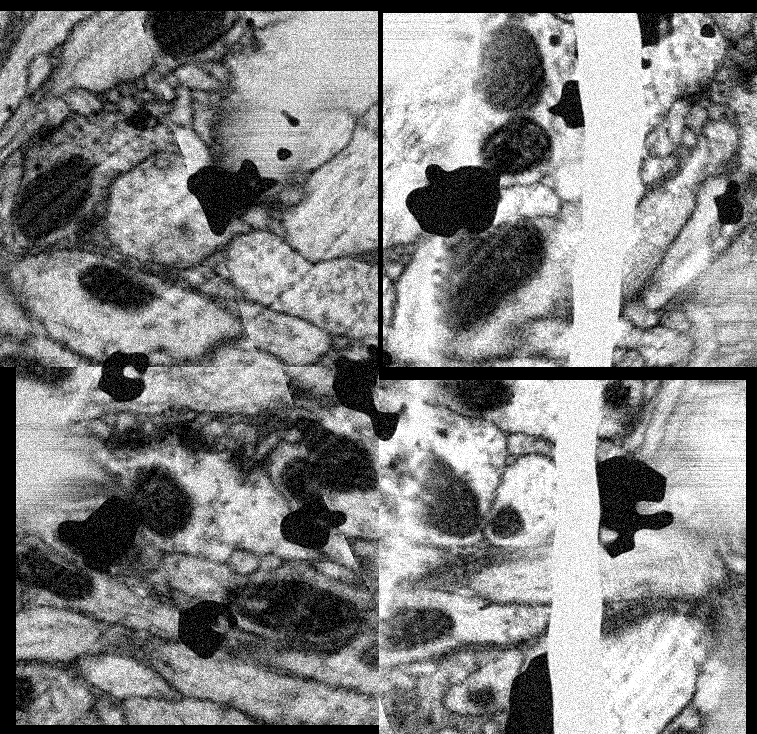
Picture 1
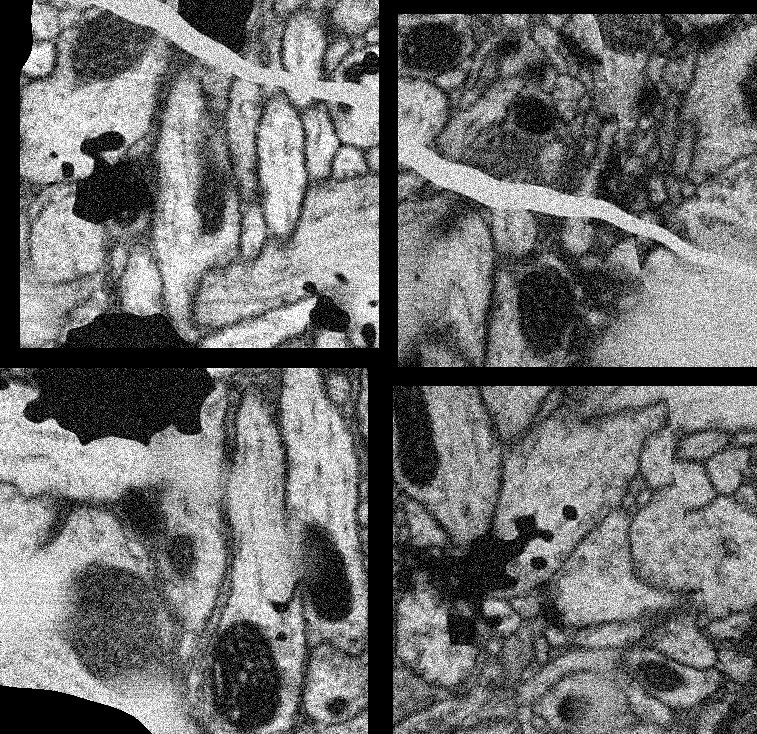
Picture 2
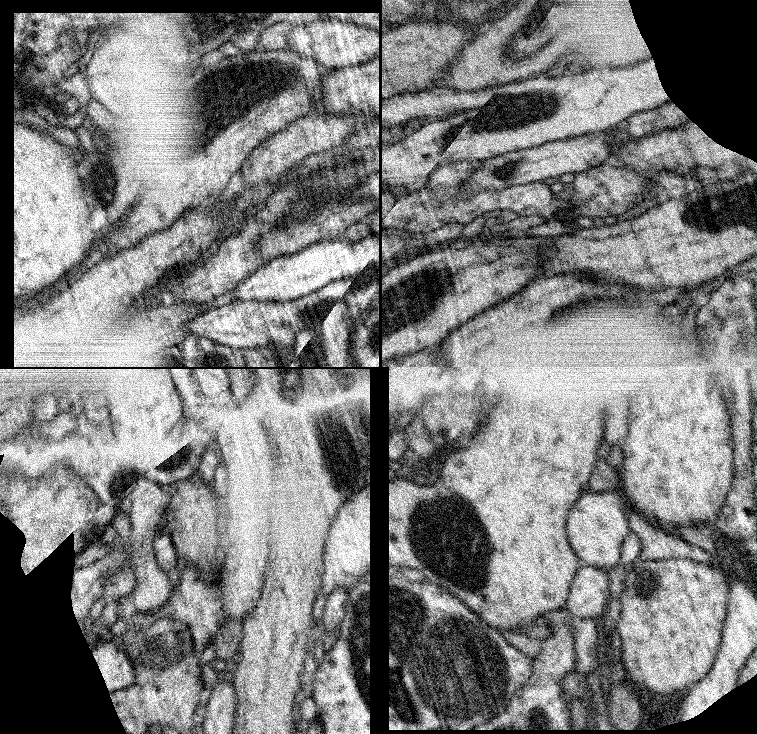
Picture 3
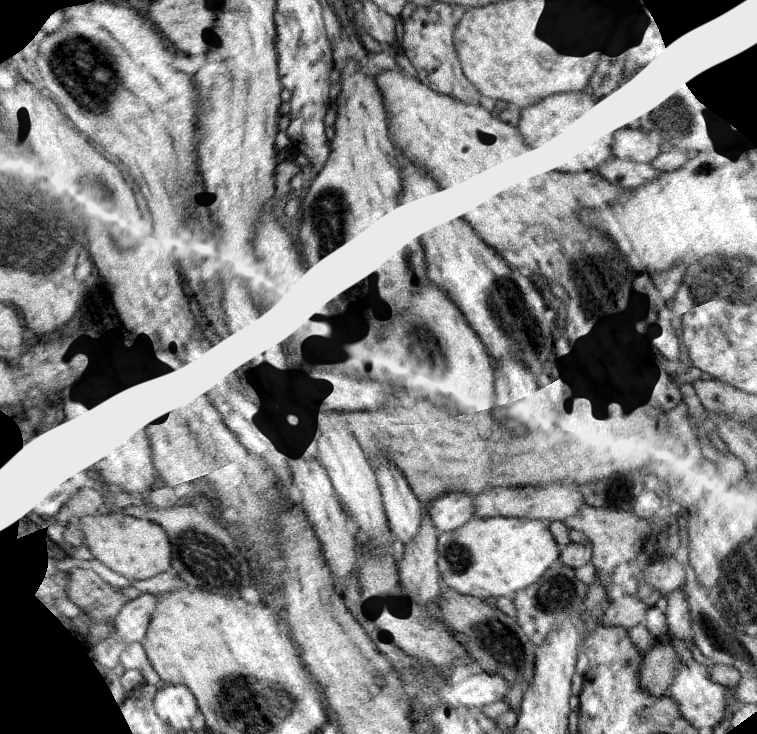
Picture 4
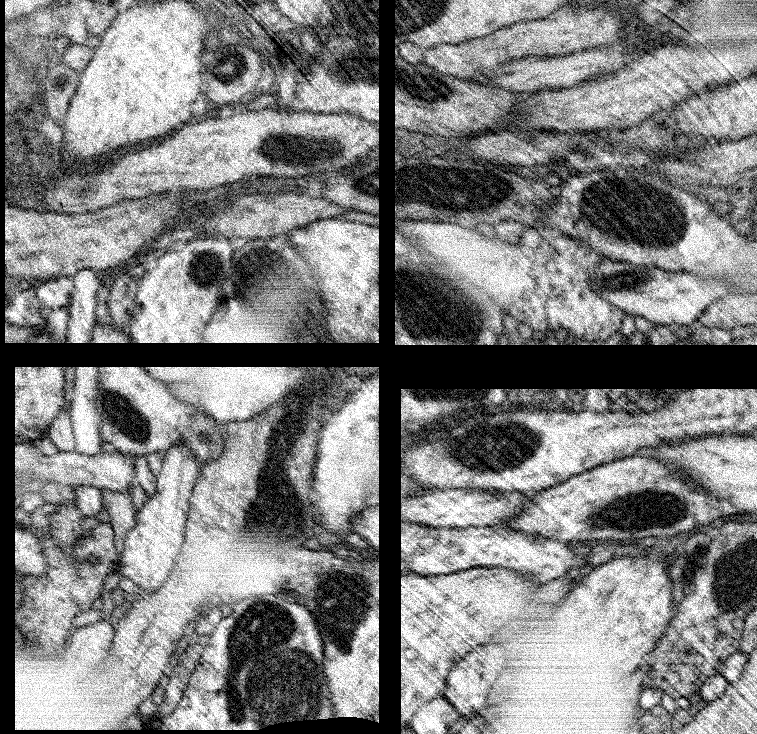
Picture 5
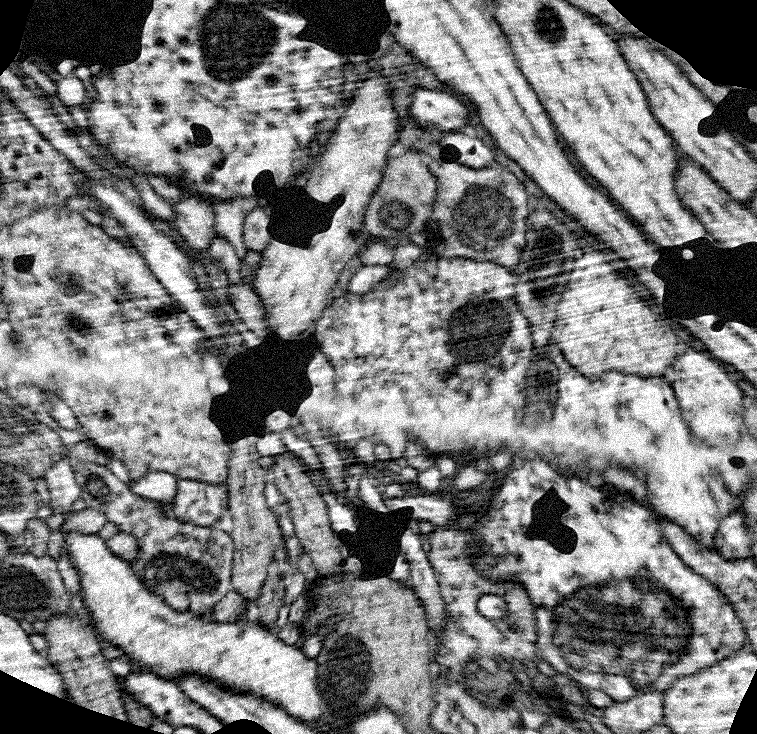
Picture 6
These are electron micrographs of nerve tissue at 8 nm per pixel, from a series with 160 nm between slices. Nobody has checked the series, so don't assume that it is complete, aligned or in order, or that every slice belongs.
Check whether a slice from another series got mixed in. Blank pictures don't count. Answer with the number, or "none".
6

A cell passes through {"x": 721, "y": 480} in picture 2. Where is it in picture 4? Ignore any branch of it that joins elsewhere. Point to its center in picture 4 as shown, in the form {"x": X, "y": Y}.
{"x": 629, "y": 144}

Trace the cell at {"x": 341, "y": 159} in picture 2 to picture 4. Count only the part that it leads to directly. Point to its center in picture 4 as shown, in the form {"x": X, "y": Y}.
{"x": 449, "y": 512}

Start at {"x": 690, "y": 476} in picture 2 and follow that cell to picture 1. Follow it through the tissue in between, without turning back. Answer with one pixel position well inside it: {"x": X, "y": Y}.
{"x": 328, "y": 137}

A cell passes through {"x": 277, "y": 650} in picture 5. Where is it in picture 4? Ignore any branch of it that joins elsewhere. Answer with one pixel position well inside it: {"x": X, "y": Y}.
{"x": 739, "y": 331}

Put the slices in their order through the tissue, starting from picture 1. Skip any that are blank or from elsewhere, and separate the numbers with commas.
1, 5, 3, 4, 2

